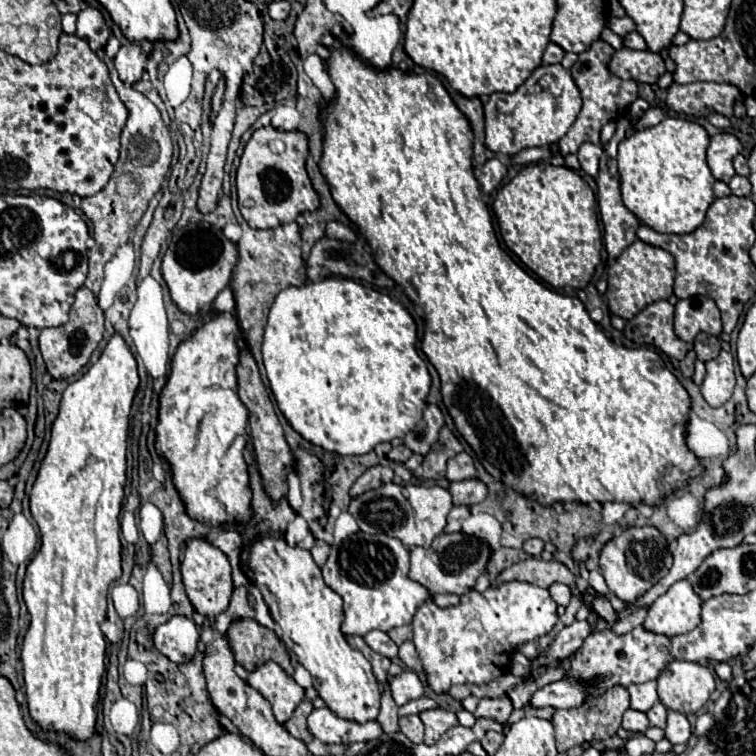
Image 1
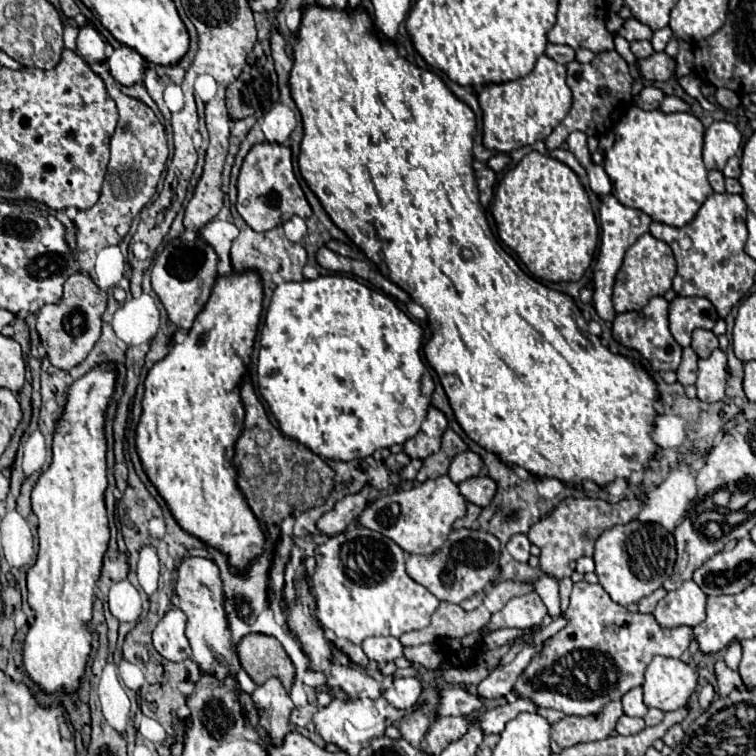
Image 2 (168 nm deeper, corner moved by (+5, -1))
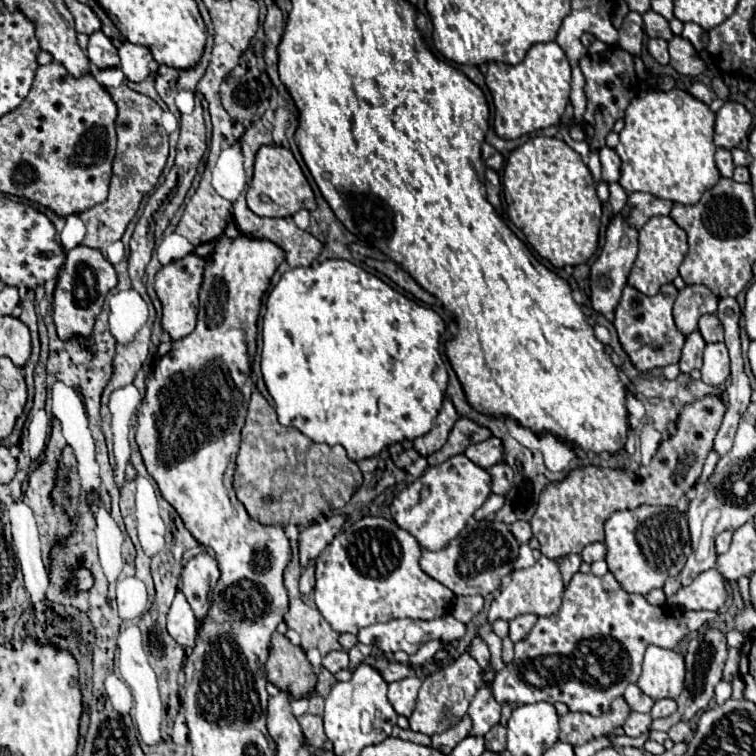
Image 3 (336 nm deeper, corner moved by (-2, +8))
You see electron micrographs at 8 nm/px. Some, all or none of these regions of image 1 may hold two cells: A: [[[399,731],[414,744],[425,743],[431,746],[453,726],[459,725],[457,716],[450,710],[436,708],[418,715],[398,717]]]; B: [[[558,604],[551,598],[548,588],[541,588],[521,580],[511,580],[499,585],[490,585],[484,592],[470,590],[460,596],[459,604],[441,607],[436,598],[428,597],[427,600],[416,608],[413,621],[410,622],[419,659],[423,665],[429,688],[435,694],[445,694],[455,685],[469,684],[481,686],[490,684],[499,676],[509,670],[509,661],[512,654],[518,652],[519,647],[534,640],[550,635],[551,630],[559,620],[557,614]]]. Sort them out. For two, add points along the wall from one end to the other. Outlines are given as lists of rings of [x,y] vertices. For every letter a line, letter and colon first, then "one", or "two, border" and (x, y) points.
A: two, border (418, 715), (423, 725), (424, 742)
B: one

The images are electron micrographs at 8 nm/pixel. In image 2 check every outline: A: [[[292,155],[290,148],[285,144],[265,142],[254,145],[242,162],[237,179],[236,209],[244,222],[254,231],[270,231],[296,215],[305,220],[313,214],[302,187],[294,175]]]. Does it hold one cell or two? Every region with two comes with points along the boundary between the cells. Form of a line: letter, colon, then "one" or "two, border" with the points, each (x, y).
A: one

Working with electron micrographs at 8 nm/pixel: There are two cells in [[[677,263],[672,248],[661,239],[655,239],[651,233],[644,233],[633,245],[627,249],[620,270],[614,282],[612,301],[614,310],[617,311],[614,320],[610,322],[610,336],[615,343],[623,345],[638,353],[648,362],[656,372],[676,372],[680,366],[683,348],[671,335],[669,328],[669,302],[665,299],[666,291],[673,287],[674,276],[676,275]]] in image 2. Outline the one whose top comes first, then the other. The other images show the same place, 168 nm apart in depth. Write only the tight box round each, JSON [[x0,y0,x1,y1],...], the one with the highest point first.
[[612,233,677,313],[610,296,683,372]]

